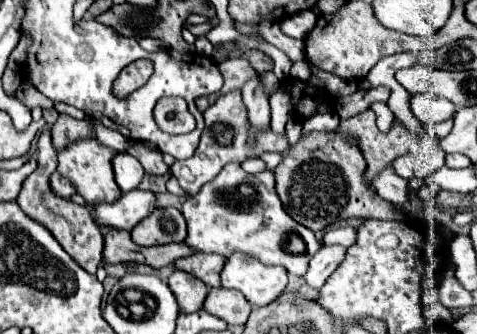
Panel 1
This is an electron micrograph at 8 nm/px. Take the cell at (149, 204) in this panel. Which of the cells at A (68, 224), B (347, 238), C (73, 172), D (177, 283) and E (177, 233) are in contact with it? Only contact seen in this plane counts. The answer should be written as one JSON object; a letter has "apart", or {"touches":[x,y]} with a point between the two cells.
{"A":{"touches":[96,222]},"B":"apart","C":{"touches":[109,203]},"D":"apart","E":{"touches":[144,218]}}

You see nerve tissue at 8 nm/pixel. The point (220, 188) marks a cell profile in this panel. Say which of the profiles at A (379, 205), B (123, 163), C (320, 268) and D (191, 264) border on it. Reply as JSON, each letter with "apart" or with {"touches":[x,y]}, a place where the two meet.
{"A":{"touches":[286,210]},"B":"apart","C":{"touches":[308,262]},"D":{"touches":[210,252]}}

